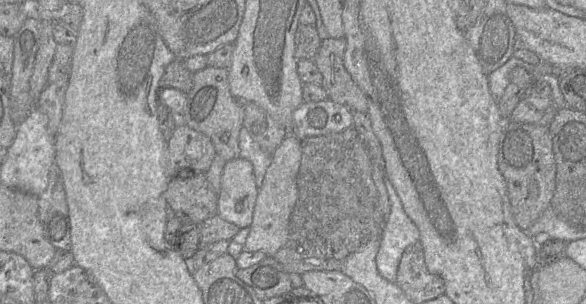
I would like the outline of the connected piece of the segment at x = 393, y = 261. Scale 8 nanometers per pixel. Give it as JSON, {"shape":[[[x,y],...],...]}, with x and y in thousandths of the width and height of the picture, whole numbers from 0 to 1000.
{"shape":[[[659,572],[657,605],[664,641],[666,704],[650,780],[642,872],[654,914],[674,928],[688,829],[717,789],[717,763],[691,701],[684,655]]]}

